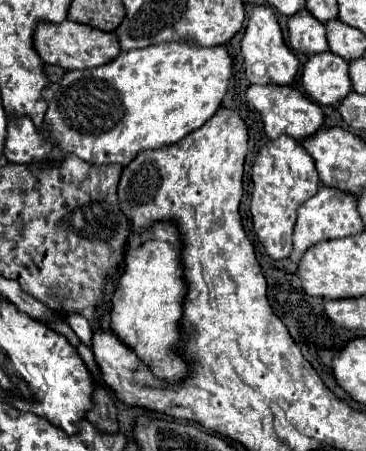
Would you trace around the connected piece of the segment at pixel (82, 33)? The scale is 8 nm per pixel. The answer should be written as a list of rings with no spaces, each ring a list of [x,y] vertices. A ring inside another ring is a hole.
[[[65,19],[63,23],[51,23],[51,21],[39,21],[33,35],[33,47],[43,63],[59,65],[63,69],[87,69],[101,63],[111,61],[119,55],[119,43],[115,33],[99,31],[91,25],[73,23]]]

